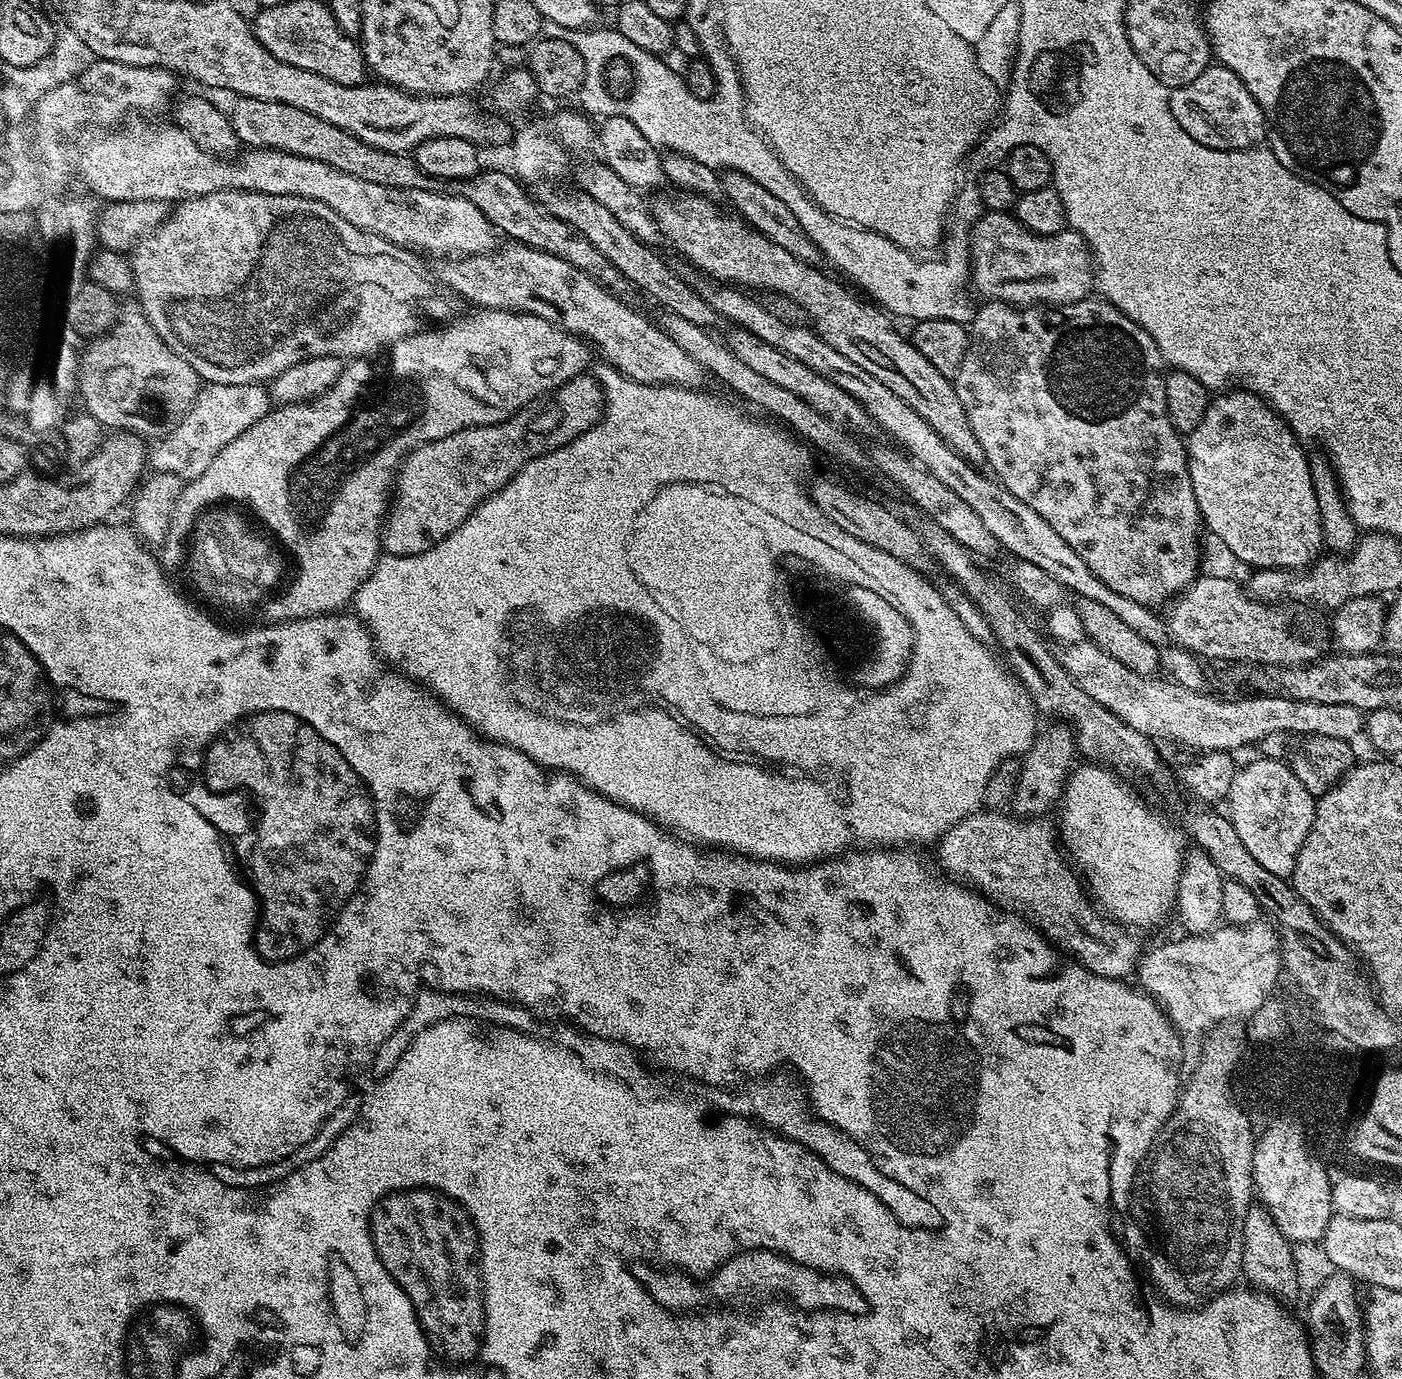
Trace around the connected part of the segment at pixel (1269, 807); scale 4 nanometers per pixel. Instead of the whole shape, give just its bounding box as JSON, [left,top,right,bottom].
[1226,759,1317,878]

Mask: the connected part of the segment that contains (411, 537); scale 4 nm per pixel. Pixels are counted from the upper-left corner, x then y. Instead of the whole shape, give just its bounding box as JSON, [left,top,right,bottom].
[382,374,604,556]

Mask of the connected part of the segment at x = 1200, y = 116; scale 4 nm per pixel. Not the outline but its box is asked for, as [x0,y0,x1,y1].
[1168,62,1268,152]

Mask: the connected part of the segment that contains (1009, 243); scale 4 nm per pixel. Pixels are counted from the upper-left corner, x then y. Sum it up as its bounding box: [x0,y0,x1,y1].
[970,211,1094,306]

